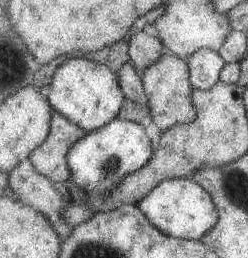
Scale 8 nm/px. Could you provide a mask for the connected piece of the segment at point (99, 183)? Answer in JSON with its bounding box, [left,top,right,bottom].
[67,117,154,194]

